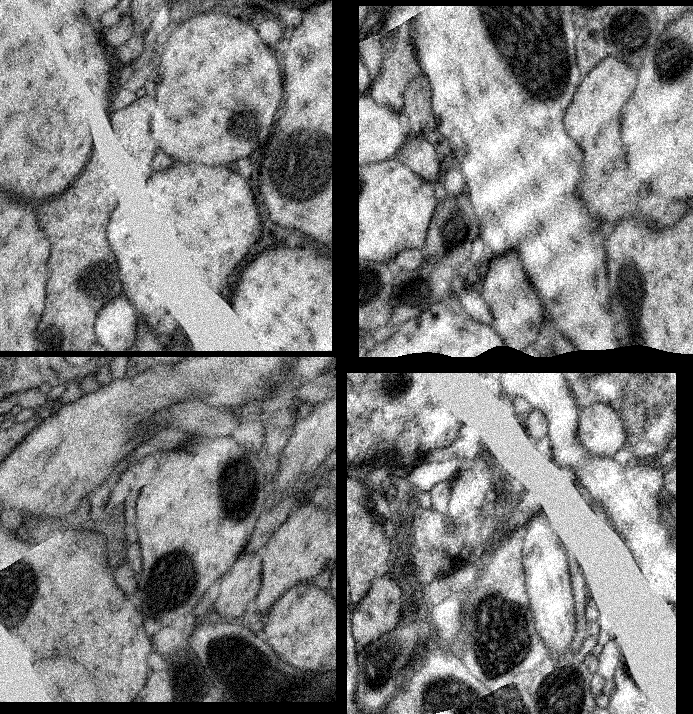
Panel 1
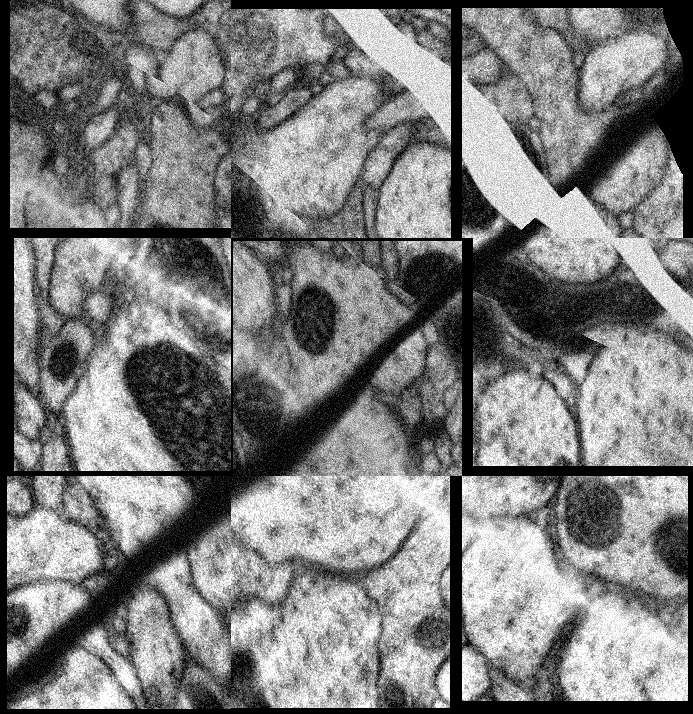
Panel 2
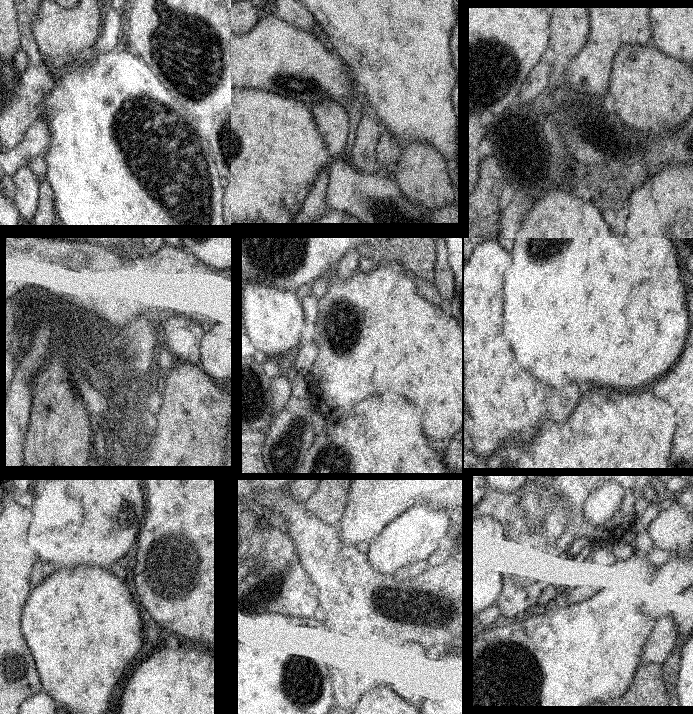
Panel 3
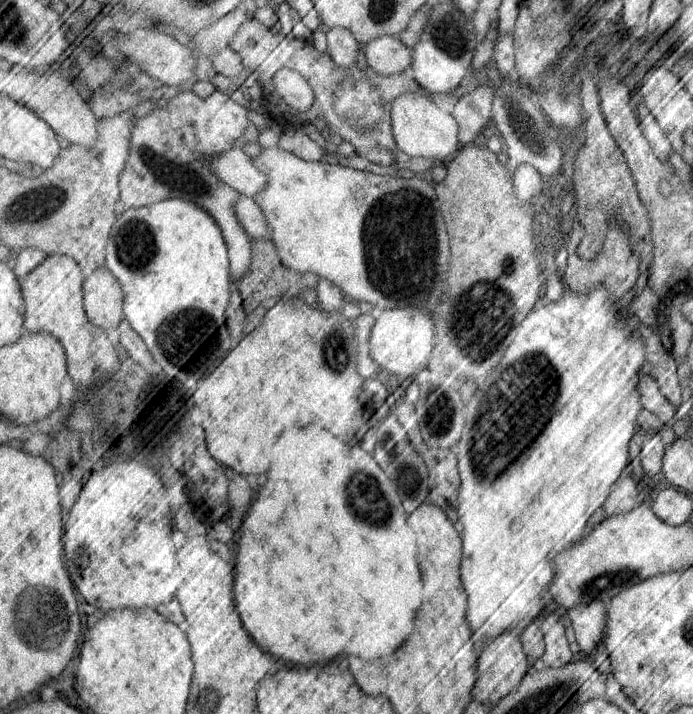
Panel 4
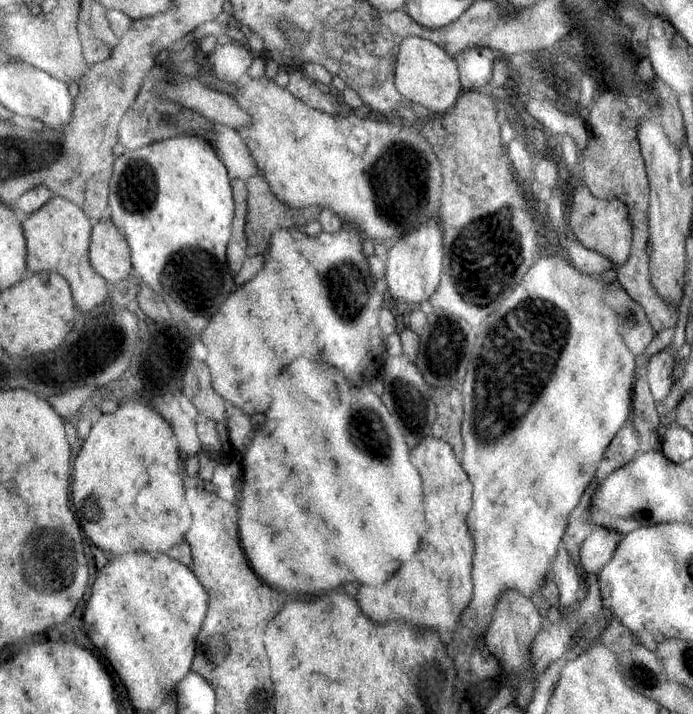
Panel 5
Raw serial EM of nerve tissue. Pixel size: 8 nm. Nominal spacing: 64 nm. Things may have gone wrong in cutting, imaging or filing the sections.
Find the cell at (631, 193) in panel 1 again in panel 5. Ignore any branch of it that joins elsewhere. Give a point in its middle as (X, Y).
(432, 593)

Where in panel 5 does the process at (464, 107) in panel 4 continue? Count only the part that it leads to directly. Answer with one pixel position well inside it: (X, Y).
(475, 65)

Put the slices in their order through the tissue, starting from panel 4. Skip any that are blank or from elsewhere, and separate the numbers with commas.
4, 3, 5, 2, 1

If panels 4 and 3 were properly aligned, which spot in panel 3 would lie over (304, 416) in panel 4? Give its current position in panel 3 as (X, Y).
(382, 389)

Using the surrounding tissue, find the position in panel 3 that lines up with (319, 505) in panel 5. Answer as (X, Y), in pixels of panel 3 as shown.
(607, 297)

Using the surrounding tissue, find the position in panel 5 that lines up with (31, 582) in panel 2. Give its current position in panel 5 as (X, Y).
(674, 530)

